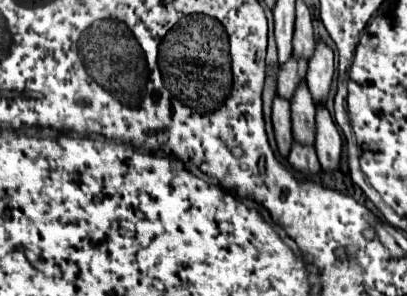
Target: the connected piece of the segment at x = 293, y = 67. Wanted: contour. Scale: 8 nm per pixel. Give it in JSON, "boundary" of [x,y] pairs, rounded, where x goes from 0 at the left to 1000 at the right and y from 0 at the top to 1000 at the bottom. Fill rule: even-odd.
{"boundary":[[[715,196],[700,223],[690,223],[686,236],[686,324],[695,338],[715,338],[715,318],[725,318],[725,291],[735,291],[735,277],[749,270],[754,250],[754,203],[744,196]]]}

